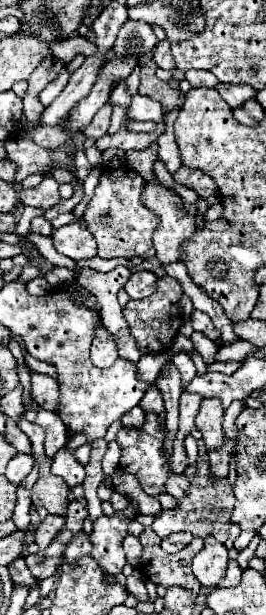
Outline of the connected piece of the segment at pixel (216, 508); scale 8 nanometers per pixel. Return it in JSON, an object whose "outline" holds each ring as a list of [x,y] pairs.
{"outline":[[[198,441],[198,461],[196,461],[196,473],[190,477],[190,491],[182,497],[176,509],[162,509],[158,515],[154,515],[152,529],[160,537],[168,537],[170,533],[176,531],[188,531],[194,537],[208,537],[214,535],[218,541],[228,539],[228,529],[230,529],[230,517],[234,509],[233,488],[228,485],[228,481],[218,481],[216,487],[212,485],[210,477],[210,463],[208,463],[208,451],[204,447],[204,441]]]}

